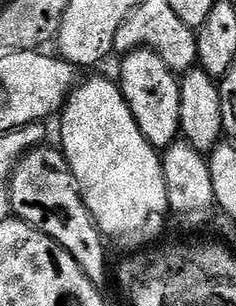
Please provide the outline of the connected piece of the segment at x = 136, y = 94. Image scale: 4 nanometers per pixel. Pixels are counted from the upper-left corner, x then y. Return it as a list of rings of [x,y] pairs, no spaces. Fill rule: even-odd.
[[[146,49],[128,51],[120,59],[123,60],[119,63],[117,86],[137,121],[137,129],[141,129],[145,141],[149,141],[151,147],[170,147],[180,138],[181,97],[176,72],[167,67],[165,61],[161,61],[155,53]]]

